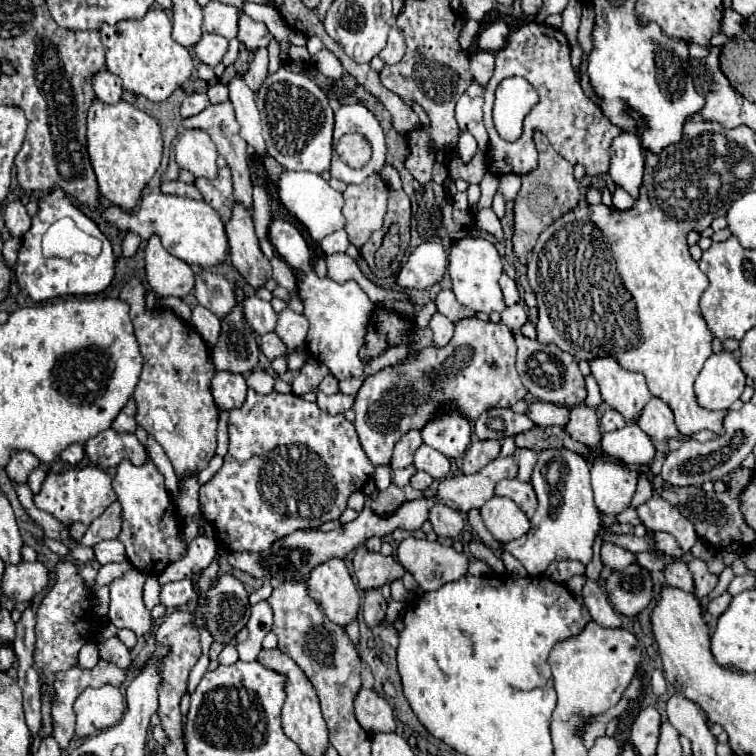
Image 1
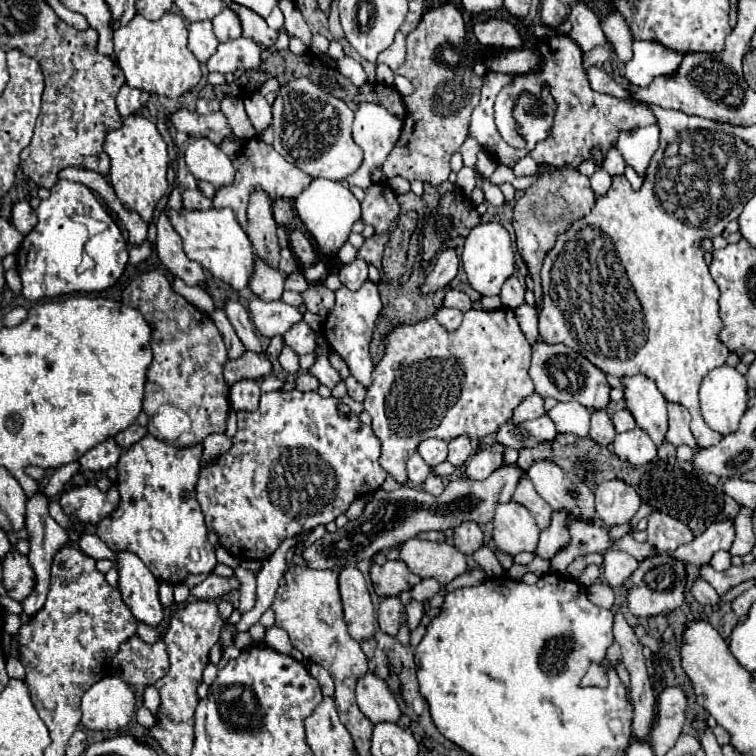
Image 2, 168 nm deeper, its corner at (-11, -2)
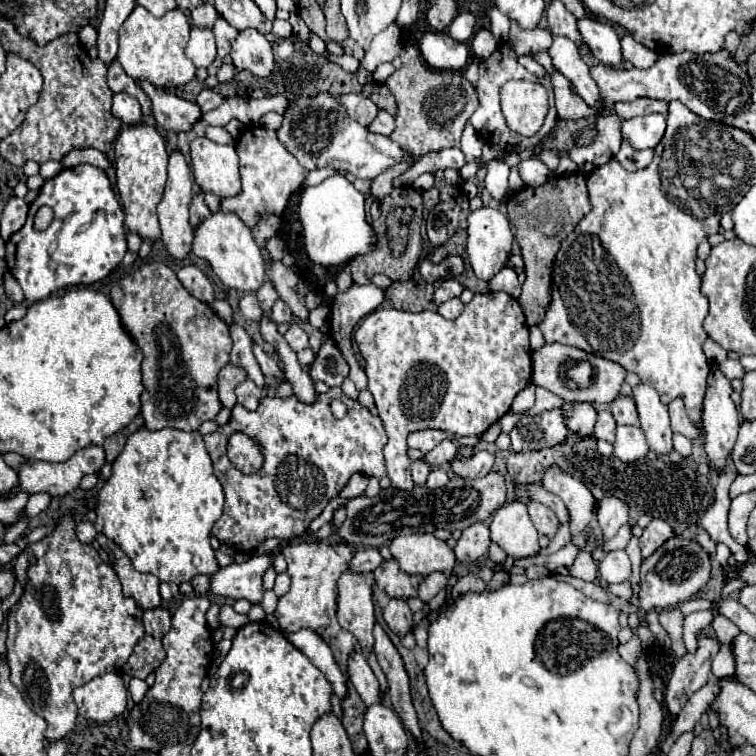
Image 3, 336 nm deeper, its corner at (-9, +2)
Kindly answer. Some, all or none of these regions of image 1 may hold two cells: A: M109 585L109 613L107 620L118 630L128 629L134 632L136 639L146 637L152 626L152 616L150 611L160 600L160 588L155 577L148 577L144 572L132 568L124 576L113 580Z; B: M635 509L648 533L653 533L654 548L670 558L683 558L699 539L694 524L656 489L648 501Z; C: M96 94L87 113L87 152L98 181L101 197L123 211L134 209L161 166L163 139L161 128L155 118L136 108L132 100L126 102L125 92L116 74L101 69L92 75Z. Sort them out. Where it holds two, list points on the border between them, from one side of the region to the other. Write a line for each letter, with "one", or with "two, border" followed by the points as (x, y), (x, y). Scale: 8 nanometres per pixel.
A: two, border (149, 577), (142, 587), (143, 605), (149, 611)
B: two, border (653, 533), (656, 530), (667, 531), (685, 552)
C: two, border (96, 97), (107, 103), (114, 103), (124, 97)

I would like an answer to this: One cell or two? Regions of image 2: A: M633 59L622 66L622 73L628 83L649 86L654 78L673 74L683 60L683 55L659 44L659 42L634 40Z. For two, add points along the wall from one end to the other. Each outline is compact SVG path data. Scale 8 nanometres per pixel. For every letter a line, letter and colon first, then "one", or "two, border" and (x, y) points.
A: one

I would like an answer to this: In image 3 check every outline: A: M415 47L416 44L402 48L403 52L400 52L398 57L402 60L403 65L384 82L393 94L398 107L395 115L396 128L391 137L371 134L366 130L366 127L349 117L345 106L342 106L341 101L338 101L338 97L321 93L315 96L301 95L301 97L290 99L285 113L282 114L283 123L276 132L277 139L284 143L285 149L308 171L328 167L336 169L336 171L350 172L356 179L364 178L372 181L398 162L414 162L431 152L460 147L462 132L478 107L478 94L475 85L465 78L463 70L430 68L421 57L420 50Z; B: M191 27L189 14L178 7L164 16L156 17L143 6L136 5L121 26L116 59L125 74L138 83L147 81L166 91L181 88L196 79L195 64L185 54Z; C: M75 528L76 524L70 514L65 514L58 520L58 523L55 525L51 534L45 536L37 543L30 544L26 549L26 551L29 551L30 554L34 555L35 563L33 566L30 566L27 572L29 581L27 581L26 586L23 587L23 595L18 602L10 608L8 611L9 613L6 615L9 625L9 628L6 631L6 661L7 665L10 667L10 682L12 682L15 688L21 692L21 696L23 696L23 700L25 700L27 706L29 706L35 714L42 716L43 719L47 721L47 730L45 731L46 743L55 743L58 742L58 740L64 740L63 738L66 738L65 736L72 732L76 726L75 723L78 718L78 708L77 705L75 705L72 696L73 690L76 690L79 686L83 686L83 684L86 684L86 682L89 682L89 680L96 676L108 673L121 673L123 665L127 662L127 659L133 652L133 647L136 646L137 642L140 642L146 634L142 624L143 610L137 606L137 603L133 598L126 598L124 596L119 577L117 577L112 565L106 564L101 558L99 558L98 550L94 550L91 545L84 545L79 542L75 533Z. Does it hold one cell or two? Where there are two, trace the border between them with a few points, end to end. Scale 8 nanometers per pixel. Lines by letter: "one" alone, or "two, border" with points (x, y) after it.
A: two, border (390, 139), (403, 150), (415, 159)
B: one
C: one

